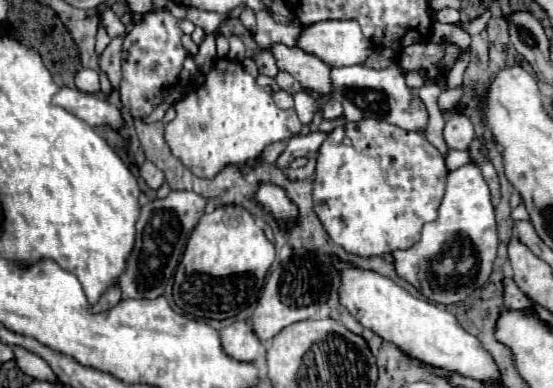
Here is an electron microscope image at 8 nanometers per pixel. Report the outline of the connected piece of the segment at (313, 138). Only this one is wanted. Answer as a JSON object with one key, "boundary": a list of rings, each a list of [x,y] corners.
{"boundary":[[[309,132],[309,134],[297,134],[287,142],[287,150],[283,152],[283,158],[279,158],[279,166],[287,168],[291,160],[299,156],[307,156],[309,152],[317,152],[321,142],[327,138],[327,132]]]}

